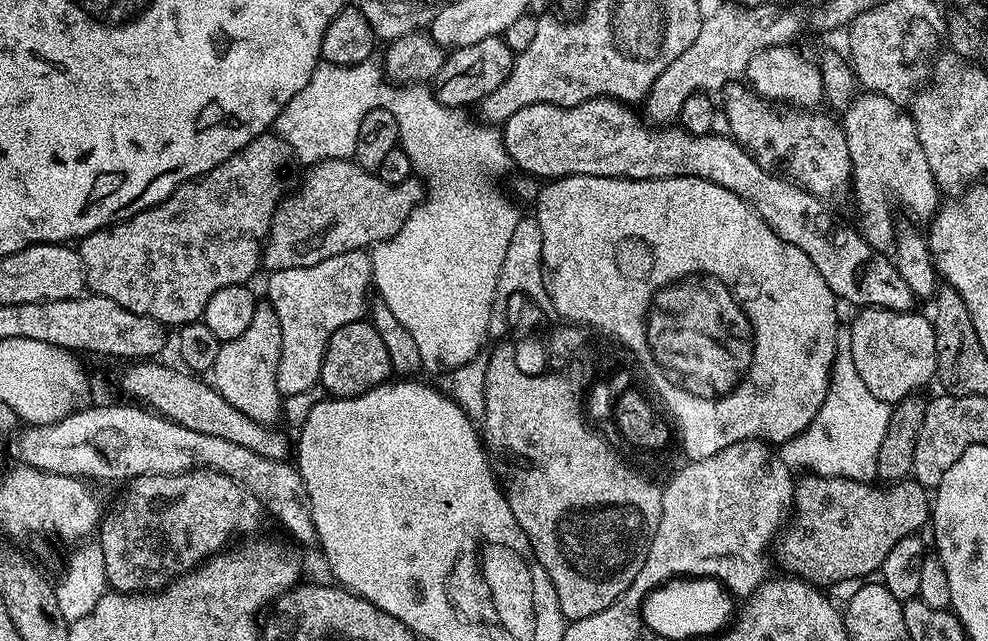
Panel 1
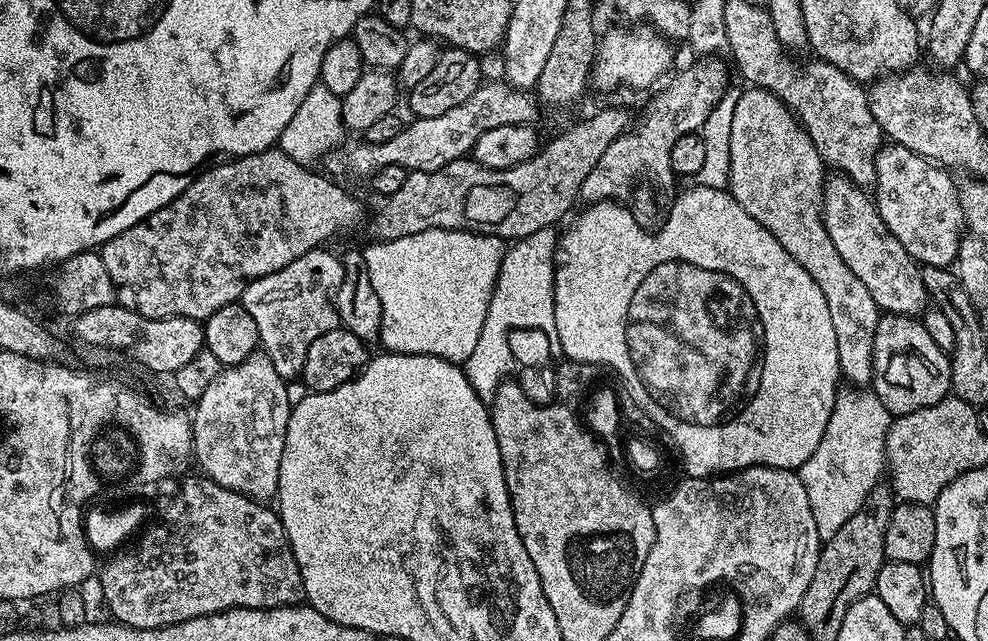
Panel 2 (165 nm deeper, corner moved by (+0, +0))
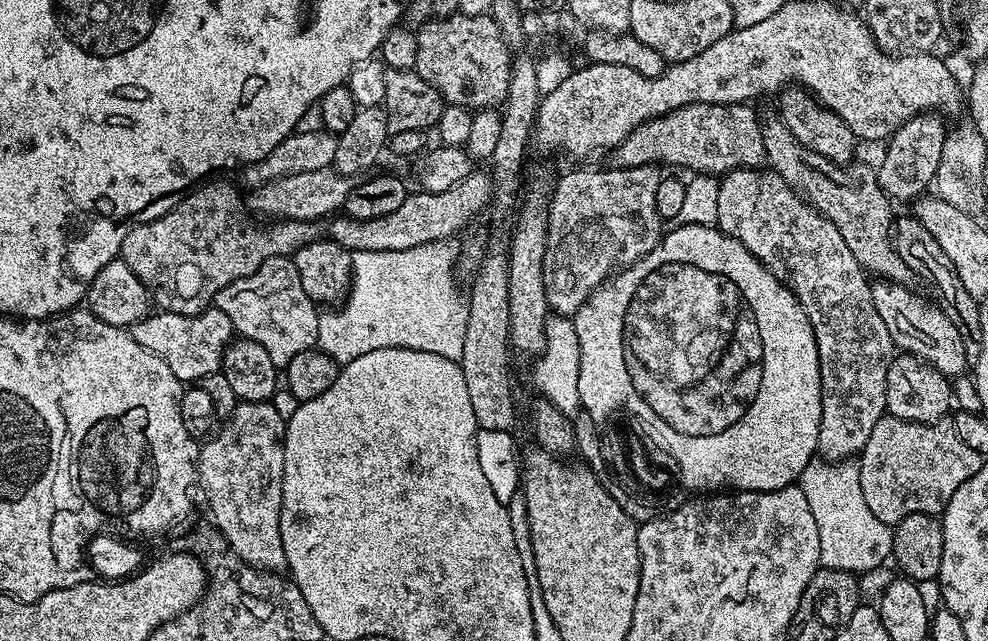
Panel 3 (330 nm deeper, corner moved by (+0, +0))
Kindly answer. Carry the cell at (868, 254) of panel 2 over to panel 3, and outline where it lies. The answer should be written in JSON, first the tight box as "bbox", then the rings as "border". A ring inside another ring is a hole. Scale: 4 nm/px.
{"bbox":[872,278,970,378],"border":[[[883,278],[872,284],[874,310],[878,310],[882,322],[886,322],[886,330],[890,330],[893,345],[901,353],[926,361],[943,376],[951,378],[961,375],[970,362],[966,358],[966,346],[962,346],[962,338],[958,335],[954,322],[946,318],[939,303],[933,302],[927,295],[919,296],[914,289],[915,287],[907,284],[898,284],[895,280]]]}

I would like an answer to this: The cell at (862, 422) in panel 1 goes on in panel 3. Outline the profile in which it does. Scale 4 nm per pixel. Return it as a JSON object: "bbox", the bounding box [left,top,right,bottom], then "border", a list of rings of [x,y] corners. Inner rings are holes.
{"bbox":[798,458,892,574],"border":[[[813,458],[806,470],[802,470],[798,487],[802,494],[806,494],[806,502],[810,502],[810,511],[814,513],[823,567],[863,574],[889,563],[892,528],[886,522],[878,522],[870,506],[866,506],[859,463],[851,459],[829,462],[823,458]]]}

